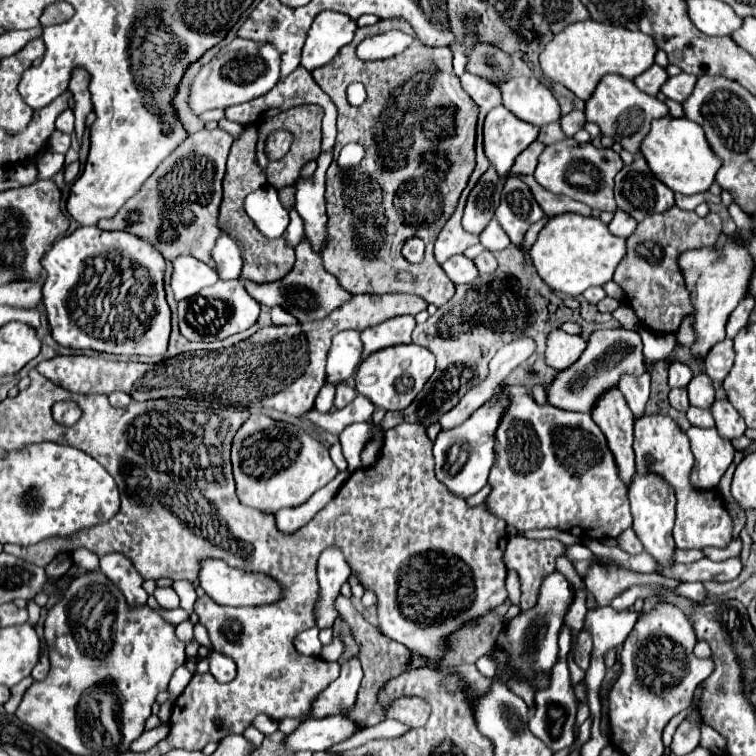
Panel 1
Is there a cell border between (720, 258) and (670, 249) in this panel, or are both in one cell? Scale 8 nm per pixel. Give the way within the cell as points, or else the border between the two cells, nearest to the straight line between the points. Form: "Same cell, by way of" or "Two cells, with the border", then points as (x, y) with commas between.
Two cells, with the border (691, 317), (694, 315), (694, 307), (689, 290), (685, 285), (684, 277), (679, 271), (677, 259), (686, 250), (715, 246)

